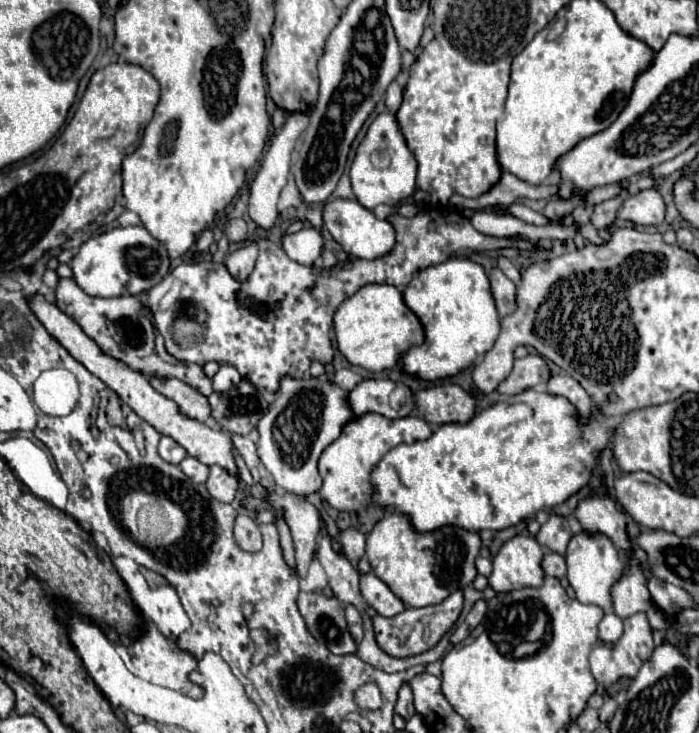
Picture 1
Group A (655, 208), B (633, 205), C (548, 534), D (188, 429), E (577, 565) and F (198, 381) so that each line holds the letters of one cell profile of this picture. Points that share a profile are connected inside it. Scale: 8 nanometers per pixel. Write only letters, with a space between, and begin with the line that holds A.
A B
C
D
E
F

